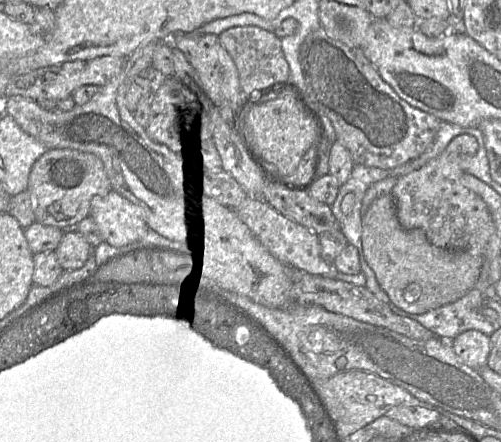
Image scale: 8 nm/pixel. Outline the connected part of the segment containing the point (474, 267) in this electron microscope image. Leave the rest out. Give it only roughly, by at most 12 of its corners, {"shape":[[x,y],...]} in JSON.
{"shape":[[391,194],[362,251],[391,302],[421,314],[476,284],[484,256],[404,229]]}

